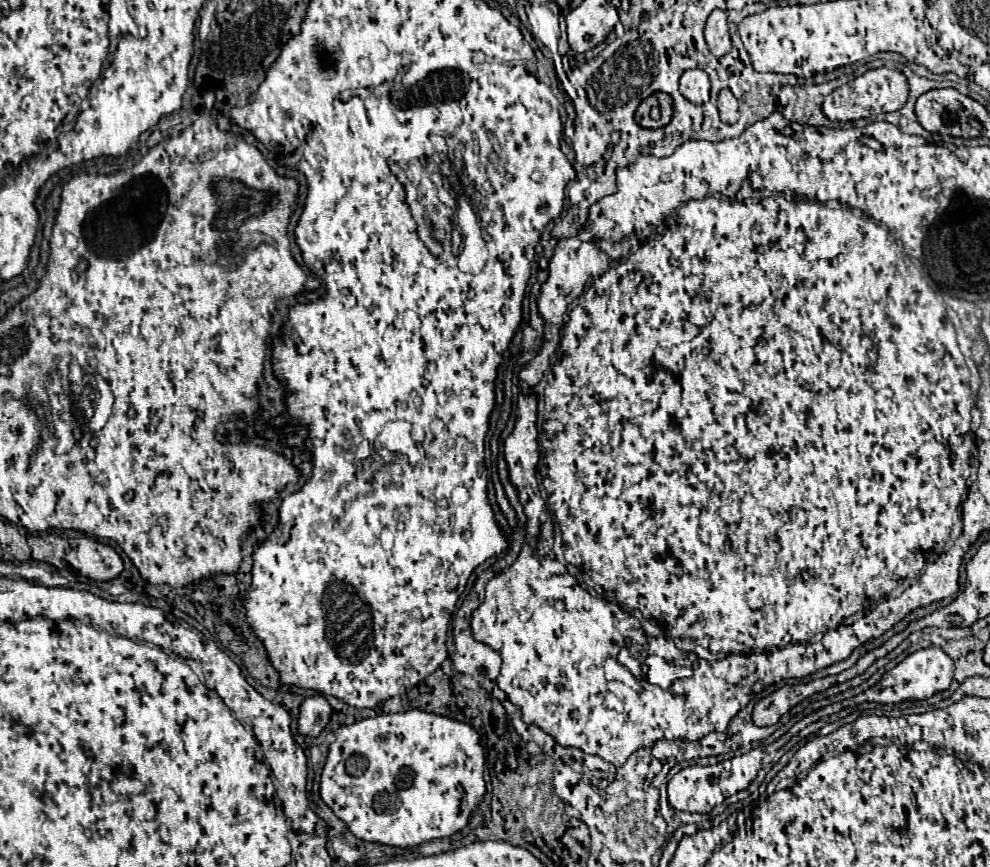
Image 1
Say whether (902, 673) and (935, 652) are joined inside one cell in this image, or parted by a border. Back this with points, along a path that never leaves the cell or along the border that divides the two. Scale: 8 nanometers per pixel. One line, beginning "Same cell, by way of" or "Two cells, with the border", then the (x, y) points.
Same cell, by way of (929, 676)

